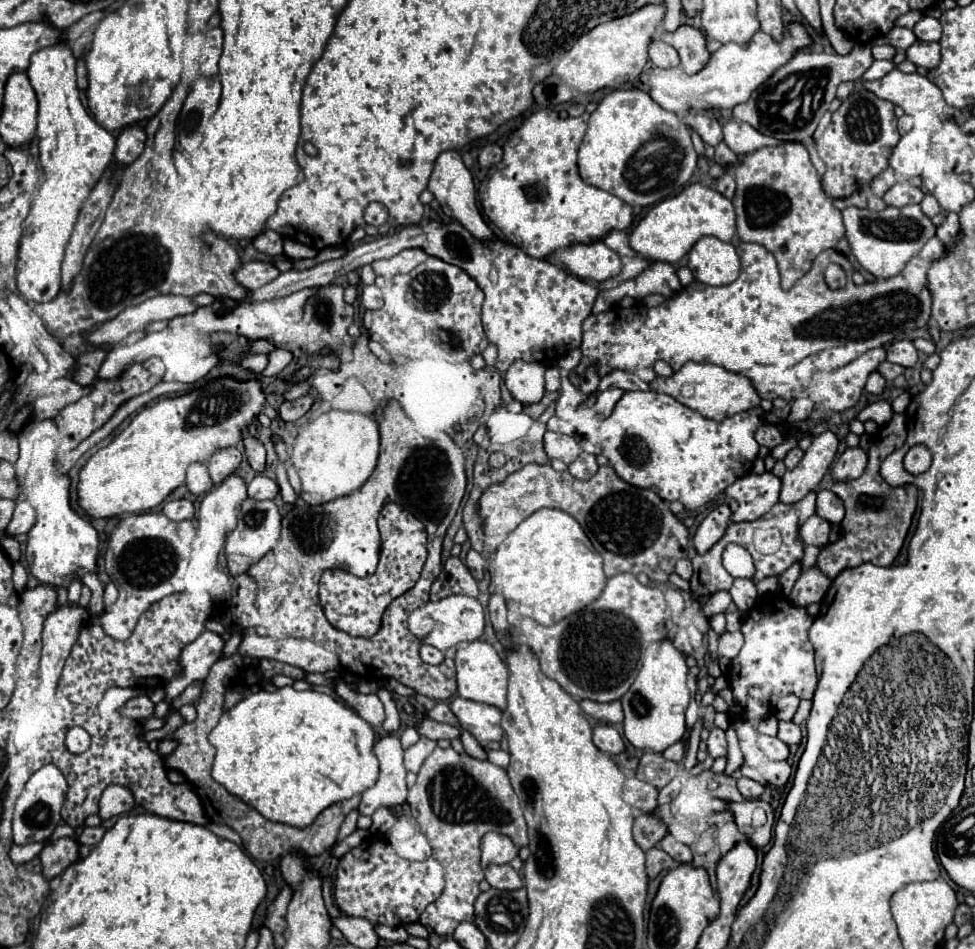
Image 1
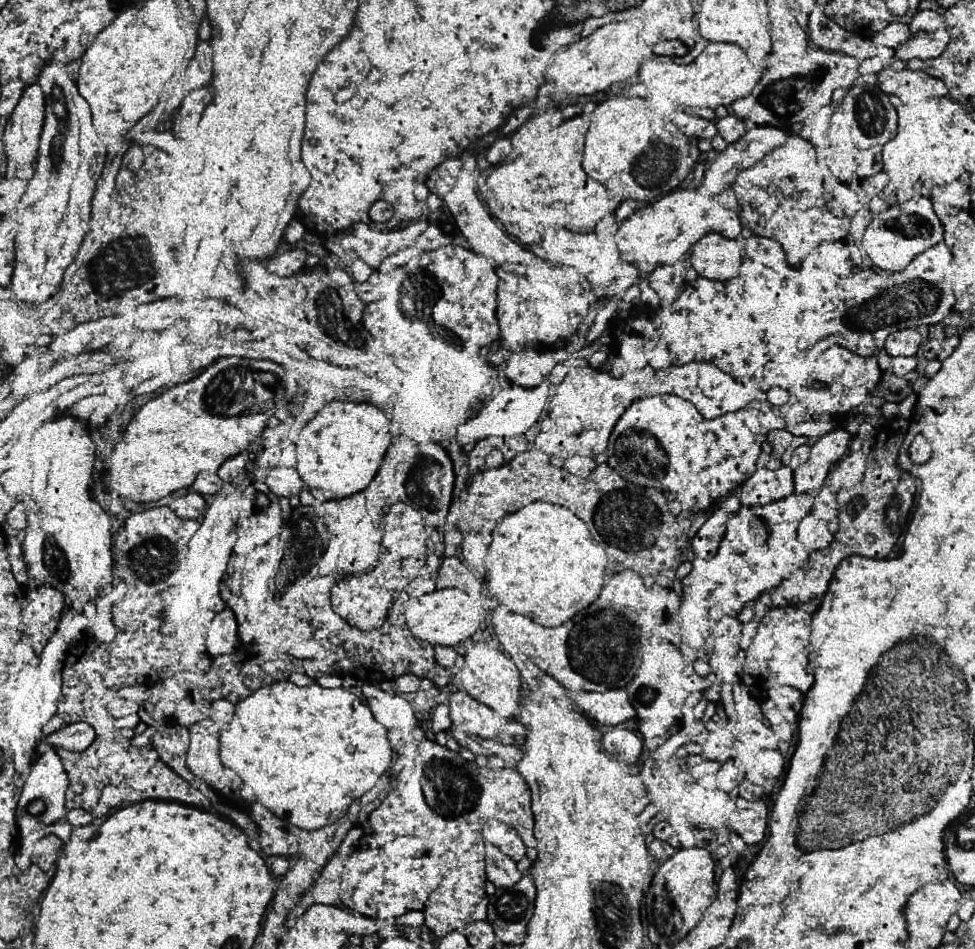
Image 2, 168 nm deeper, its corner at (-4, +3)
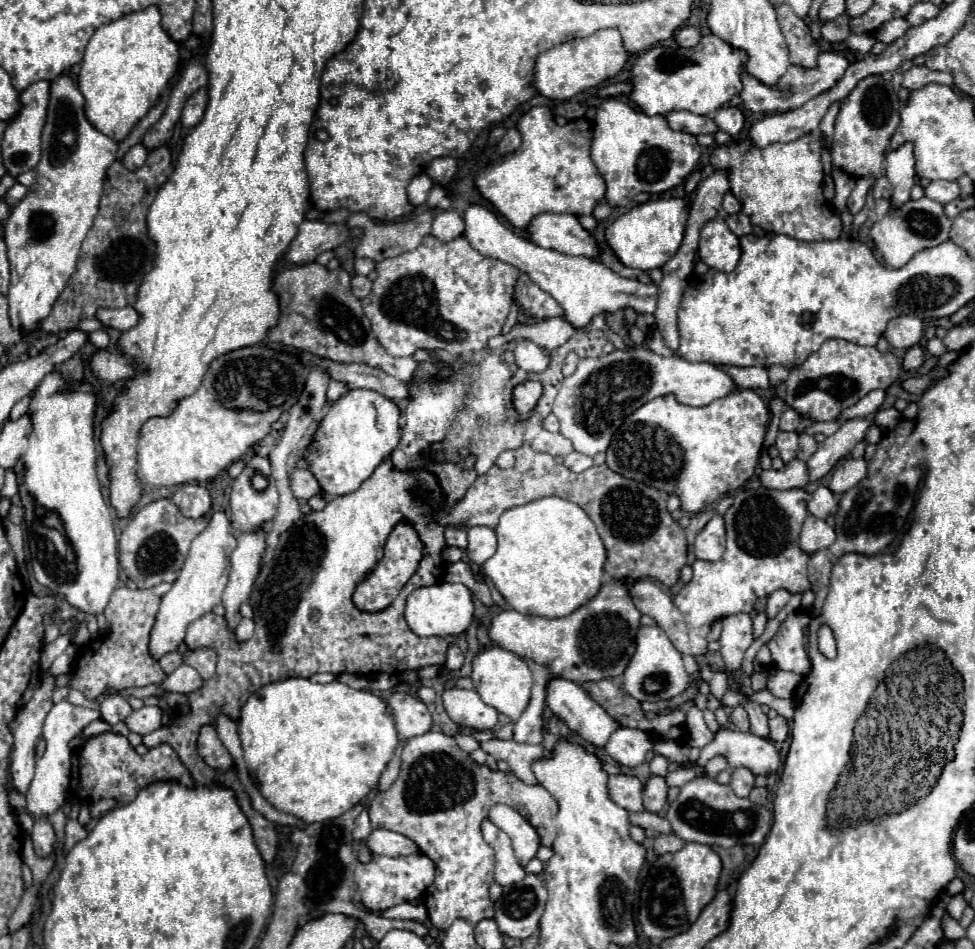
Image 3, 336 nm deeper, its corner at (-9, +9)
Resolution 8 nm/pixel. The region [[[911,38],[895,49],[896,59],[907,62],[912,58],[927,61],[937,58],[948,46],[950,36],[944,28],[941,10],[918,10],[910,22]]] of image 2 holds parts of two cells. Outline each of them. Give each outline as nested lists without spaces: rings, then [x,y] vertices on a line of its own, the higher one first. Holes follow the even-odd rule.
[[[918,10],[915,18],[910,22],[912,34],[917,34],[917,32],[934,32],[934,30],[942,27],[944,27],[944,15],[941,10]]]
[[[944,27],[934,32],[917,32],[895,49],[896,59],[907,62],[912,58],[920,58],[923,61],[937,58],[947,48],[949,39],[948,30]]]

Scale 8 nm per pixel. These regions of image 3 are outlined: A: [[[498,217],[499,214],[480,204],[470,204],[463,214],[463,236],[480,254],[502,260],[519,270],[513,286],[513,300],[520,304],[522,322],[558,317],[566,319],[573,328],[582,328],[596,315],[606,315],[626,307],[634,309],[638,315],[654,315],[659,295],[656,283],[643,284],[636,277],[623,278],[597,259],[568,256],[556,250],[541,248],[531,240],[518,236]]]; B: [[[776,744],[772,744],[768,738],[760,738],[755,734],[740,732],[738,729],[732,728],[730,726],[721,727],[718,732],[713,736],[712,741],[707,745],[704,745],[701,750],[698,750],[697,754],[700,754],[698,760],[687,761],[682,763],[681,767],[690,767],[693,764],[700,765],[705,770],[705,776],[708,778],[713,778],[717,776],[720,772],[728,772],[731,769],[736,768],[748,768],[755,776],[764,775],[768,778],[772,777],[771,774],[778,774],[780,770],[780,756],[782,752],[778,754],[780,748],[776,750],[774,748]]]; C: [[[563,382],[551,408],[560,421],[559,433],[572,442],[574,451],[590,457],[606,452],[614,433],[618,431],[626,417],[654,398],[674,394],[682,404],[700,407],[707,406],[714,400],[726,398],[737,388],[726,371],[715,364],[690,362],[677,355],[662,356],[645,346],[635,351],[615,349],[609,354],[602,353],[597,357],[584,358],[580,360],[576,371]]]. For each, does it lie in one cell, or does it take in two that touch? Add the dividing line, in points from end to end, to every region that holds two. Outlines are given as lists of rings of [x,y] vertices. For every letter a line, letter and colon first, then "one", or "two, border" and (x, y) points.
A: two, border (519, 273), (525, 273), (545, 291), (563, 310), (565, 318)
B: two, border (702, 766), (712, 757), (721, 755), (726, 761), (728, 770)
C: one

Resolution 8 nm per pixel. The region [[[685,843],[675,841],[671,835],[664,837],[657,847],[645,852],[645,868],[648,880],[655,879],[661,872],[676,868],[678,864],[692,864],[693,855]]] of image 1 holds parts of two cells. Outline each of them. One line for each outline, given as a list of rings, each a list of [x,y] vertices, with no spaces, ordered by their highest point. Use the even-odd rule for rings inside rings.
[[[671,835],[664,837],[658,844],[660,849],[663,849],[665,853],[669,854],[674,861],[680,865],[692,864],[694,853],[685,843],[679,843],[675,841]]]
[[[660,846],[653,847],[645,852],[645,868],[648,880],[655,879],[661,872],[668,872],[668,870],[676,868],[678,863],[665,853]]]

